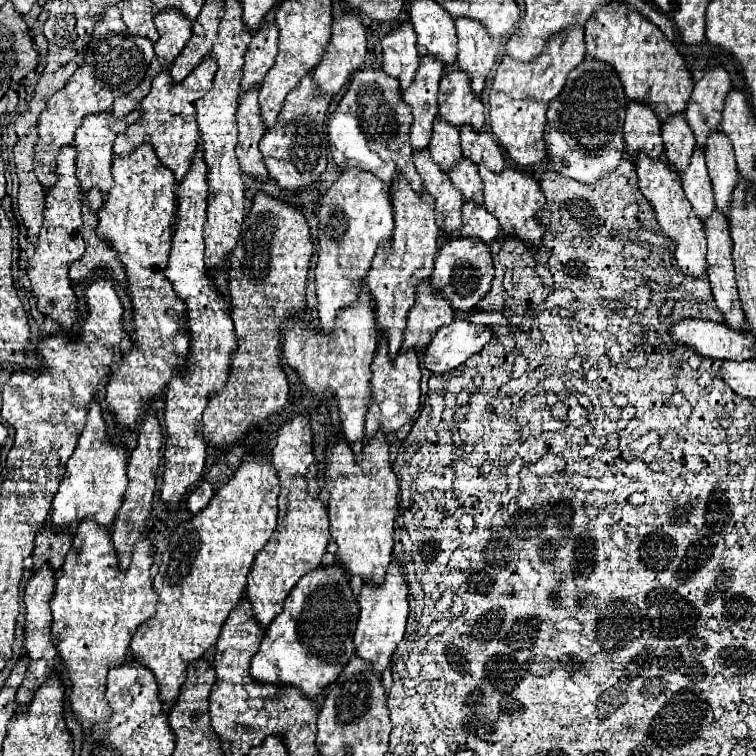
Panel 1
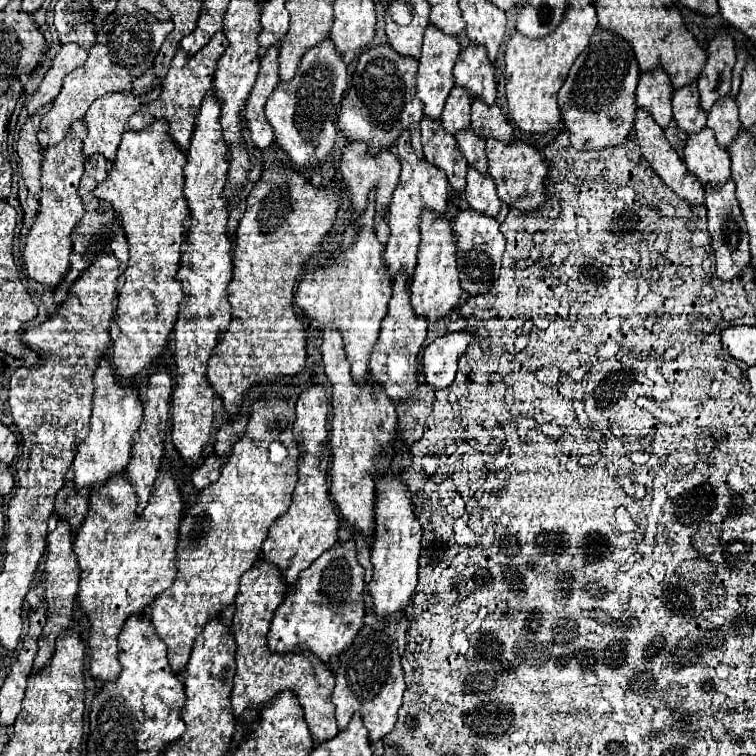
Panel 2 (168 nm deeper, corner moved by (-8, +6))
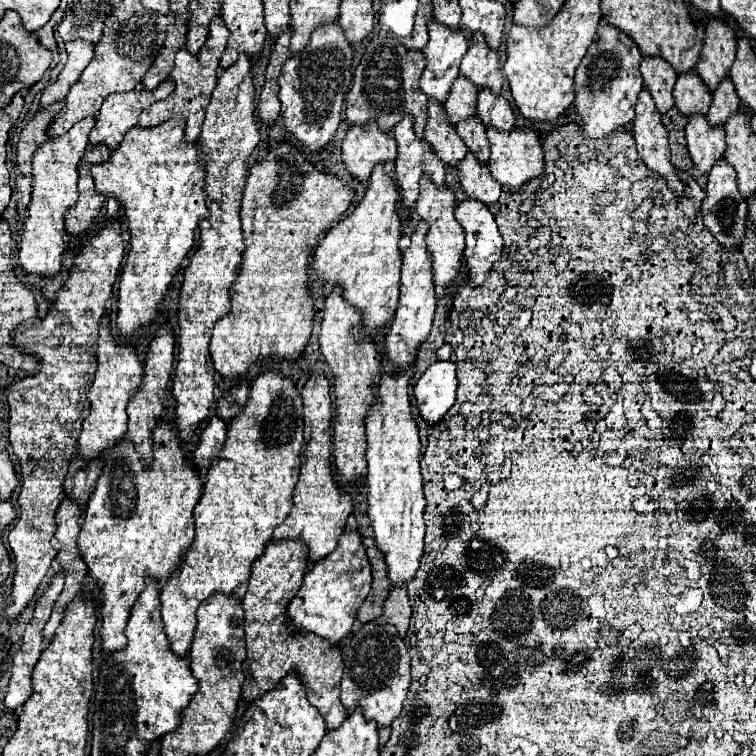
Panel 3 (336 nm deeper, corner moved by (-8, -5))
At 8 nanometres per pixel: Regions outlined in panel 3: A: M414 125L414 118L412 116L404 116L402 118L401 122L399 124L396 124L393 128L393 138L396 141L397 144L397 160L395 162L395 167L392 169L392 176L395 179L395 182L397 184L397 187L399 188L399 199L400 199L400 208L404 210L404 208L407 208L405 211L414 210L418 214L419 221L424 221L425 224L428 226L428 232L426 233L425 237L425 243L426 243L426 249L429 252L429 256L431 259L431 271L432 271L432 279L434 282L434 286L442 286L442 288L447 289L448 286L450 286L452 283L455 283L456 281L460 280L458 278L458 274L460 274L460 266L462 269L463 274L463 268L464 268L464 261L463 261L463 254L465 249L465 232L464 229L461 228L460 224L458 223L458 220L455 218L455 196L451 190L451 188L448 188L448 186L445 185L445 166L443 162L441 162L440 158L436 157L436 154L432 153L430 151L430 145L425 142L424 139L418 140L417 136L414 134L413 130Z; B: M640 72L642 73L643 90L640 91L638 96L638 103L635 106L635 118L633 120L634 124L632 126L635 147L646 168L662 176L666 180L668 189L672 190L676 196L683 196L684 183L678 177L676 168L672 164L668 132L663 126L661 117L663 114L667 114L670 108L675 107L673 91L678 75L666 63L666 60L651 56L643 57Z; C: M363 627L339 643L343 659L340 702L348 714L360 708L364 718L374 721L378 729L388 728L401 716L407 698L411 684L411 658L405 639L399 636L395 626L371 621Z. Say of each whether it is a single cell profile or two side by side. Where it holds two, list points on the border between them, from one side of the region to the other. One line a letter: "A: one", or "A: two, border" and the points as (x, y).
A: two, border (445, 185), (438, 187), (425, 175), (418, 184), (415, 208)
B: two, border (643, 89), (651, 96), (655, 109), (660, 115)
C: one

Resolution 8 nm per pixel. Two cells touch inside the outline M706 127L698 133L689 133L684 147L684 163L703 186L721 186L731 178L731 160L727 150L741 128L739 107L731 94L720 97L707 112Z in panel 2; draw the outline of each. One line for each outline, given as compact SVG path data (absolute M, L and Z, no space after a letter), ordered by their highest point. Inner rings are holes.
M731 94L720 97L707 112L707 127L715 133L716 140L728 150L728 147L741 128L739 121L739 107L736 98Z
M704 127L698 133L689 133L683 149L684 163L693 176L696 176L703 186L721 186L731 178L731 160L727 150L718 143L715 133L709 127Z

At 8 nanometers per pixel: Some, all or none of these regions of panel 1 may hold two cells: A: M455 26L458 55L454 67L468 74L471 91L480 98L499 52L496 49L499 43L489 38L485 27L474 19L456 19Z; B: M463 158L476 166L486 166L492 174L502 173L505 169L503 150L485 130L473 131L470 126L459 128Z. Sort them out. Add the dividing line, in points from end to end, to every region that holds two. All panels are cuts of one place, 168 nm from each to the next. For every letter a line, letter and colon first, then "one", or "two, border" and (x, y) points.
A: one
B: one

